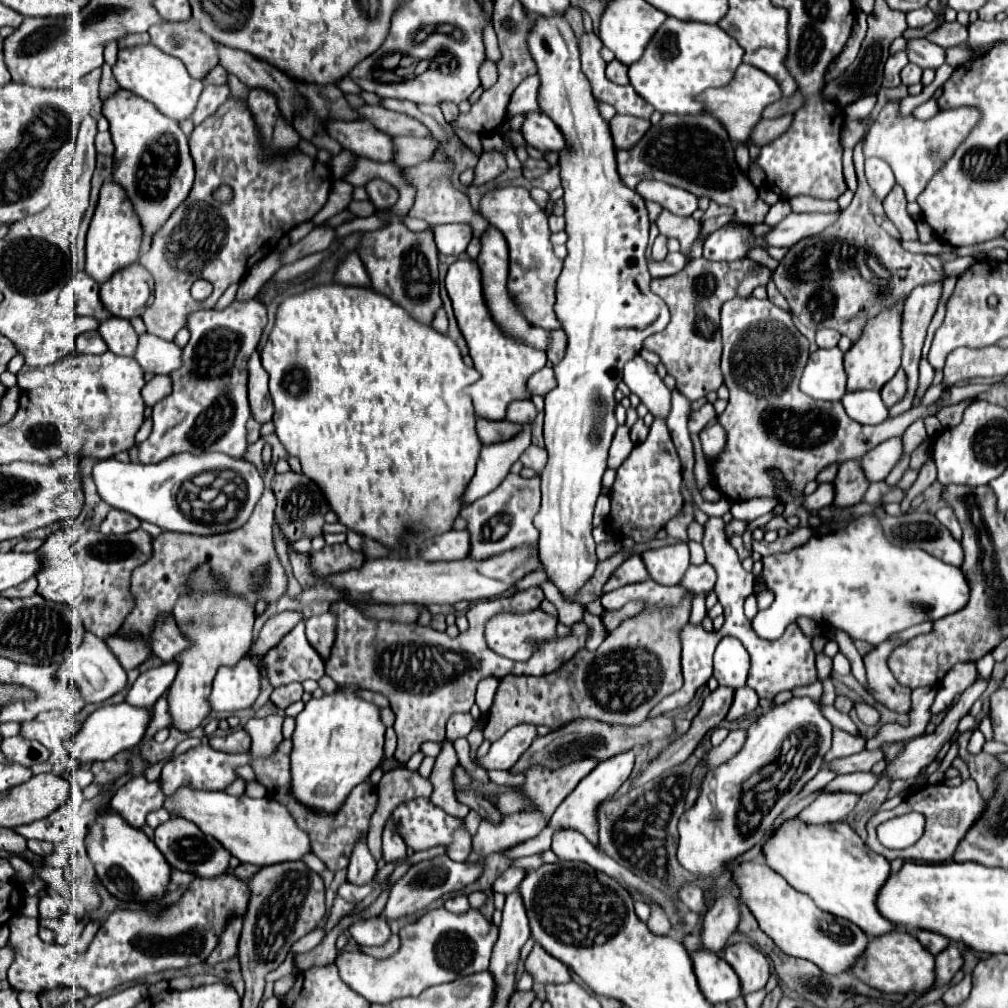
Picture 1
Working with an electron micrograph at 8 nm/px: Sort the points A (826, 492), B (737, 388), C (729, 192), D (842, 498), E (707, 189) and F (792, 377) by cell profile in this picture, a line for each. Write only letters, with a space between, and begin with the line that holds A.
A
B F
C E
D

